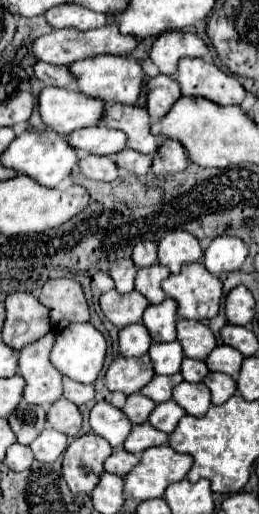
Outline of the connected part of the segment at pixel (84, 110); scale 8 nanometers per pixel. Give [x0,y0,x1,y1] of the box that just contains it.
[38,87,104,135]

